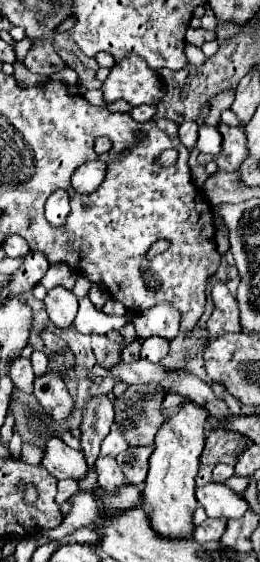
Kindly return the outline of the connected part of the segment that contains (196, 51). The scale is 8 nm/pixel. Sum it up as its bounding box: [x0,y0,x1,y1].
[185,43,206,66]

